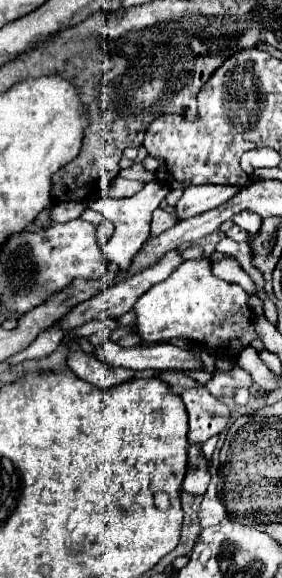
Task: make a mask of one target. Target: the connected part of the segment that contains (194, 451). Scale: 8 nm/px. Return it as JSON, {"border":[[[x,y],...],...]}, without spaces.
{"border":[[[191,445],[189,447],[189,461],[187,461],[187,475],[183,481],[185,491],[193,491],[193,495],[201,495],[209,487],[209,471],[207,471],[209,461],[205,459],[201,445]]]}

